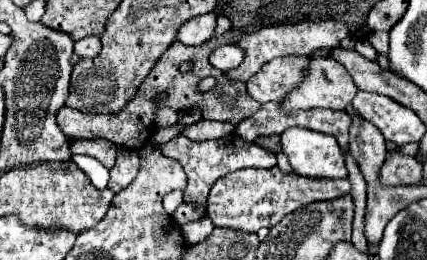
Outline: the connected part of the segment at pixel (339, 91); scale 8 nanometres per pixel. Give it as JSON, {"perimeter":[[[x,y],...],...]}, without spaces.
{"perimeter":[[[317,57],[317,59],[311,59],[311,65],[307,69],[307,75],[305,79],[301,81],[301,85],[297,89],[293,89],[283,101],[281,101],[281,107],[285,113],[291,113],[291,111],[297,111],[297,109],[313,109],[313,107],[325,107],[325,109],[345,109],[353,97],[357,93],[357,87],[353,83],[353,77],[347,73],[347,69],[331,59],[331,57]]]}

